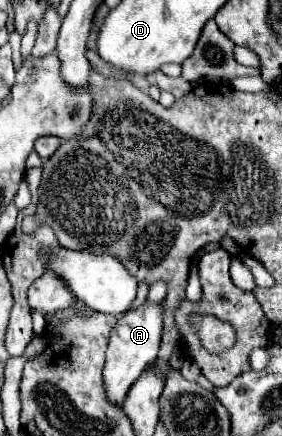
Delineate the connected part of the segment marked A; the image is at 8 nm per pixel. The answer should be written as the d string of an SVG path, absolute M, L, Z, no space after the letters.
M142 303L136 311L118 319L116 327L112 329L108 351L106 351L106 365L104 365L104 389L108 401L116 407L122 407L128 389L134 381L142 375L146 365L156 359L160 349L160 335L162 335L162 305L148 305Z

